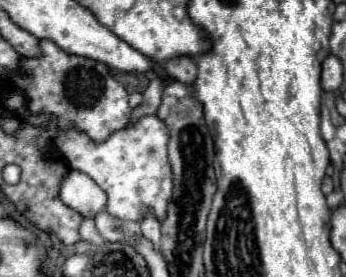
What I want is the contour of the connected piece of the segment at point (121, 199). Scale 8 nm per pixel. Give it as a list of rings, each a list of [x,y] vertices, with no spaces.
[[[146,116],[122,130],[116,130],[102,144],[94,144],[86,134],[74,128],[62,132],[54,142],[66,156],[72,170],[82,170],[106,192],[106,210],[112,216],[122,222],[140,222],[148,212],[152,212],[156,220],[162,222],[174,190],[174,178],[168,160],[168,140],[170,130],[166,130],[166,124],[158,116]]]

